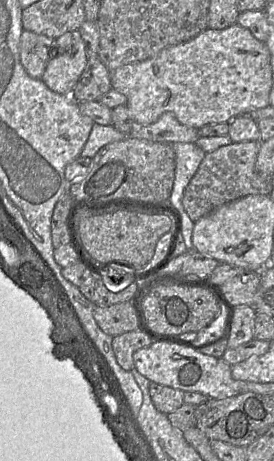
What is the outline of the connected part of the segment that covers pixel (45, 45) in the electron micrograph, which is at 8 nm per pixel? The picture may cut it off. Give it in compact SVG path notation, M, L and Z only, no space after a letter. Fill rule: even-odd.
M23 30L19 43L20 61L30 77L41 80L49 59L55 55L54 41L45 35Z

